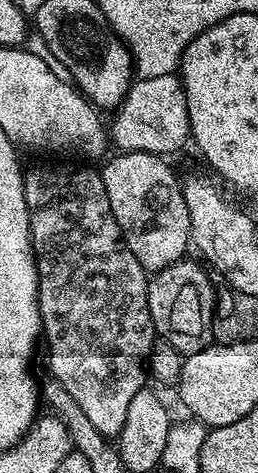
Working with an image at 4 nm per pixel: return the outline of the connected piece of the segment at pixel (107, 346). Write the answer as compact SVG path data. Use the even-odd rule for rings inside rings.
M32 169L24 173L24 198L28 208L28 232L32 242L32 252L36 258L36 279L38 282L38 304L42 322L43 336L48 336L48 365L52 368L51 376L70 391L74 403L82 407L82 415L94 423L94 431L109 439L119 438L126 423L126 411L130 411L130 402L138 391L145 388L148 373L148 357L152 353L152 346L158 338L156 328L150 315L148 302L149 274L134 259L130 247L124 242L122 231L114 219L114 211L110 211L110 199L106 199L106 187L102 183L99 172L91 173L88 169L80 169L77 173L51 173L50 170Z

